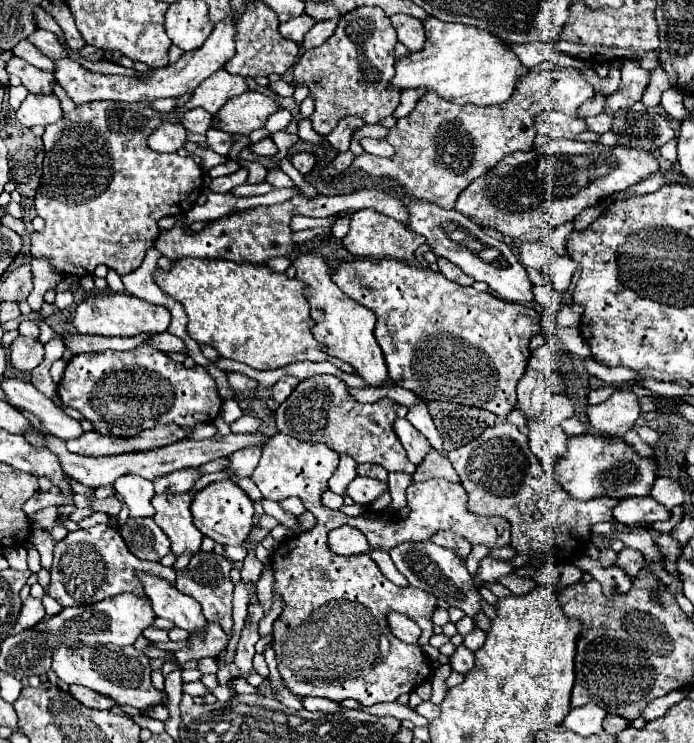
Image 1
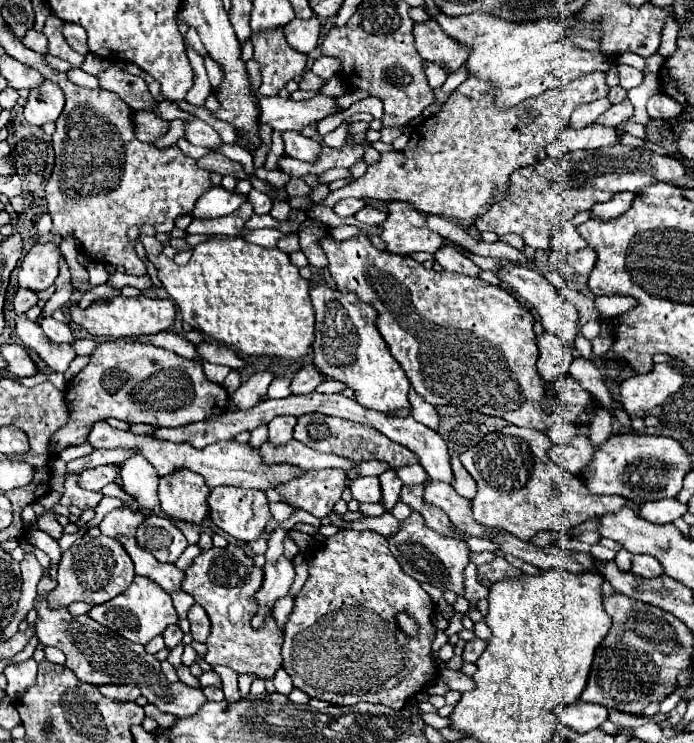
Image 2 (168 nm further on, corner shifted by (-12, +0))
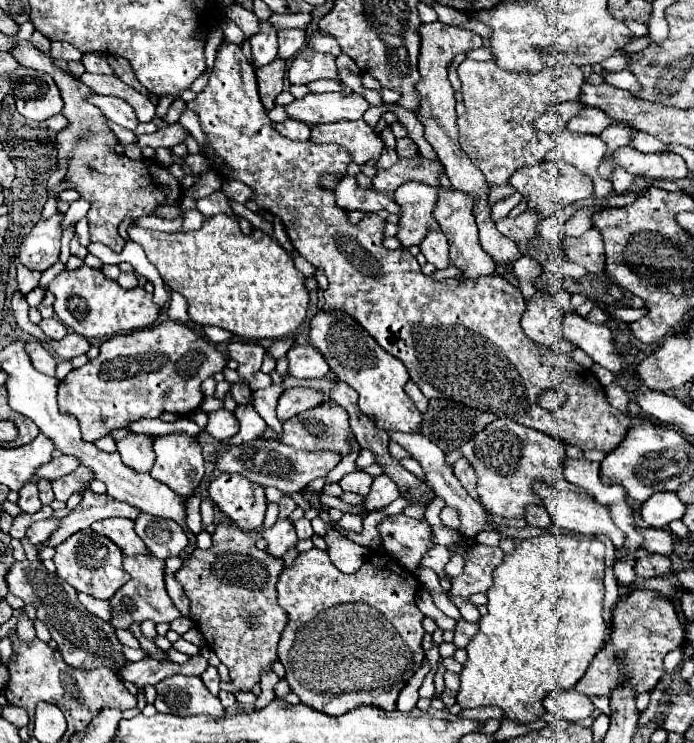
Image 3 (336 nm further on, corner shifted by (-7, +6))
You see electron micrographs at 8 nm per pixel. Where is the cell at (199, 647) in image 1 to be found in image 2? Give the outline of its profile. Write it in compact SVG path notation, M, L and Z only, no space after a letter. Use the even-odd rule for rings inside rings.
M194 604L190 610L188 610L188 620L190 620L190 628L192 628L192 636L196 642L206 642L208 634L210 634L210 620L204 612L202 606Z

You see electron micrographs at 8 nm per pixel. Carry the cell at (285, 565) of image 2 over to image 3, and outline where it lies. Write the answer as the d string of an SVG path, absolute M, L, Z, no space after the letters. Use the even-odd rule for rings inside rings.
M277 520L277 524L269 530L263 532L263 538L267 540L265 552L271 554L273 558L283 558L289 548L297 546L297 534L291 522L287 520Z

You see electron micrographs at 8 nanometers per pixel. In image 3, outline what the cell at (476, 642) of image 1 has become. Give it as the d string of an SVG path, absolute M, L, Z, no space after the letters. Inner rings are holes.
M451 598L455 602L455 606L459 608L461 616L467 620L467 622L479 622L479 612L477 612L477 606L473 606L467 598Z

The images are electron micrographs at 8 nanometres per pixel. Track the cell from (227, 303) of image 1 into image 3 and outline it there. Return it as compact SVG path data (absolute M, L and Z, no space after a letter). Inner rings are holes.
M217 214L213 218L207 218L203 226L193 232L165 234L165 232L145 230L139 226L129 226L127 234L131 240L143 246L149 262L159 270L165 284L187 298L189 316L195 324L219 326L245 340L263 340L263 338L281 340L293 334L301 326L307 314L309 292L305 288L305 276L293 266L289 252L283 246L279 246L275 238L263 234L261 230L253 230L249 236L245 236L239 230L239 222L233 220L231 216Z

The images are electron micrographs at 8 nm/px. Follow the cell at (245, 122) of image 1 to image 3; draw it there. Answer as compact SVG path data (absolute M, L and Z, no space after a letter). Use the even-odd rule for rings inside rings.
M307 94L285 106L287 118L305 124L327 124L339 120L359 120L369 108L369 102L361 94Z

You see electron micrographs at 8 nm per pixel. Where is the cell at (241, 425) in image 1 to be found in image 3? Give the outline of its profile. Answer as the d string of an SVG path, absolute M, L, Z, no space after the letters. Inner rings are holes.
M221 408L221 410L209 414L209 422L205 428L215 440L227 440L239 432L239 422L233 414L229 414L225 408Z

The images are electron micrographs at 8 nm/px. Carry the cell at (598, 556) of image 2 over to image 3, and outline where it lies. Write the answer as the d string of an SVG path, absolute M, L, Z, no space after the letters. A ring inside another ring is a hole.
M549 532L549 534L541 534L537 538L529 538L529 540L521 540L521 544L515 548L513 554L507 554L505 560L495 568L493 572L493 586L487 590L487 614L481 616L479 620L479 632L475 636L475 640L471 640L471 644L467 646L467 664L463 666L461 672L461 688L457 692L457 704L461 708L477 708L477 706L499 706L503 710L503 718L517 722L517 724L529 724L539 720L545 714L543 708L543 698L547 696L547 692L553 692L557 688L573 688L577 684L577 680L585 674L589 662L593 660L595 652L599 652L599 648L605 644L605 636L607 636L607 626L603 620L603 568L605 568L605 544L601 540L577 540L571 536L563 536L557 532Z

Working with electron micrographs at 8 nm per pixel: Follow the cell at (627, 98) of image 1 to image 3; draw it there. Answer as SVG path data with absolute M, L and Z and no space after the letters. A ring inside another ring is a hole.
M583 108L583 112L579 112L579 116L575 116L567 128L573 132L601 134L611 122L611 116L601 108Z

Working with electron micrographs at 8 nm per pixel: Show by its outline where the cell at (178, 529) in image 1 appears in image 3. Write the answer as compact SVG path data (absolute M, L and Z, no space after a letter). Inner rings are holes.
M187 434L157 436L153 448L157 458L151 476L187 500L201 486L205 474L205 460L197 438Z

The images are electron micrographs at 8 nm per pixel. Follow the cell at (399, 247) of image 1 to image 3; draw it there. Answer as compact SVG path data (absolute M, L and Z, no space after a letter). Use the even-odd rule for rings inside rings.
M403 184L395 190L395 202L399 204L399 224L397 240L403 248L419 246L427 232L439 230L435 218L431 216L437 200L437 192L427 184Z

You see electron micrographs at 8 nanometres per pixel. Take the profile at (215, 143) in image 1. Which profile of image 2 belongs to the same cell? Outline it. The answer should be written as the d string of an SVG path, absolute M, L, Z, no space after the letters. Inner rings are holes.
M194 118L194 120L186 120L184 126L184 138L194 144L194 146L204 146L204 148L212 148L212 146L222 146L220 136L202 120Z

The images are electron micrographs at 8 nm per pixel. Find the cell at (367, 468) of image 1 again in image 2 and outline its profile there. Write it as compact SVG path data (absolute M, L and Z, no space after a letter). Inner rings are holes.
M388 470L388 472L380 474L380 484L382 484L382 500L380 500L380 504L386 508L386 512L390 512L394 508L394 504L400 500L402 480L396 476L394 470Z

